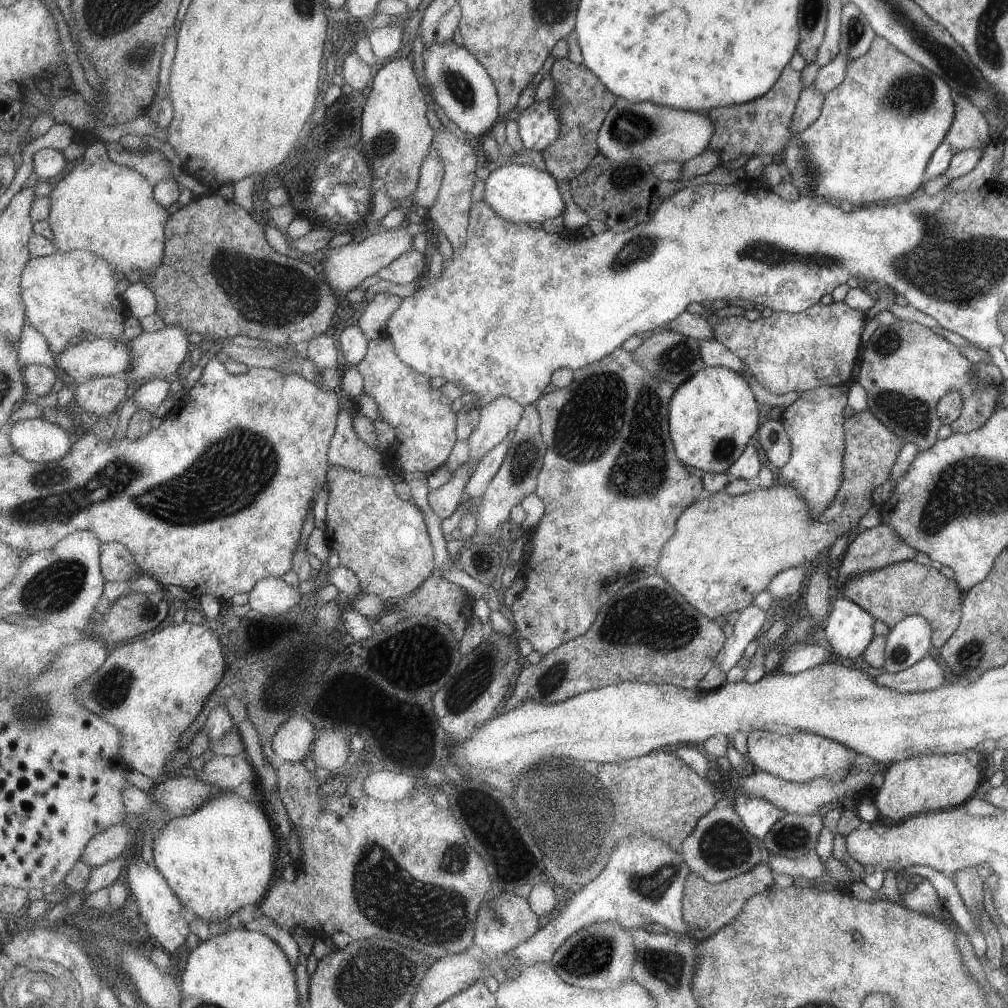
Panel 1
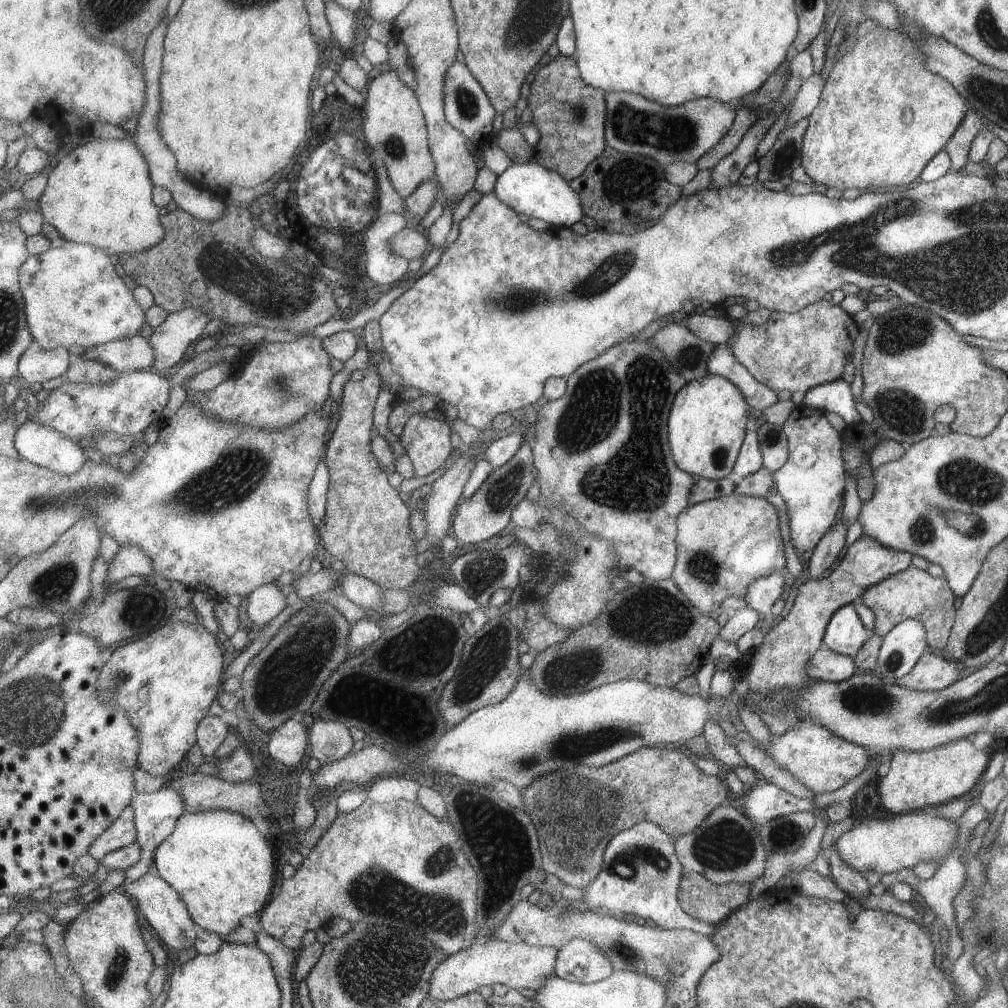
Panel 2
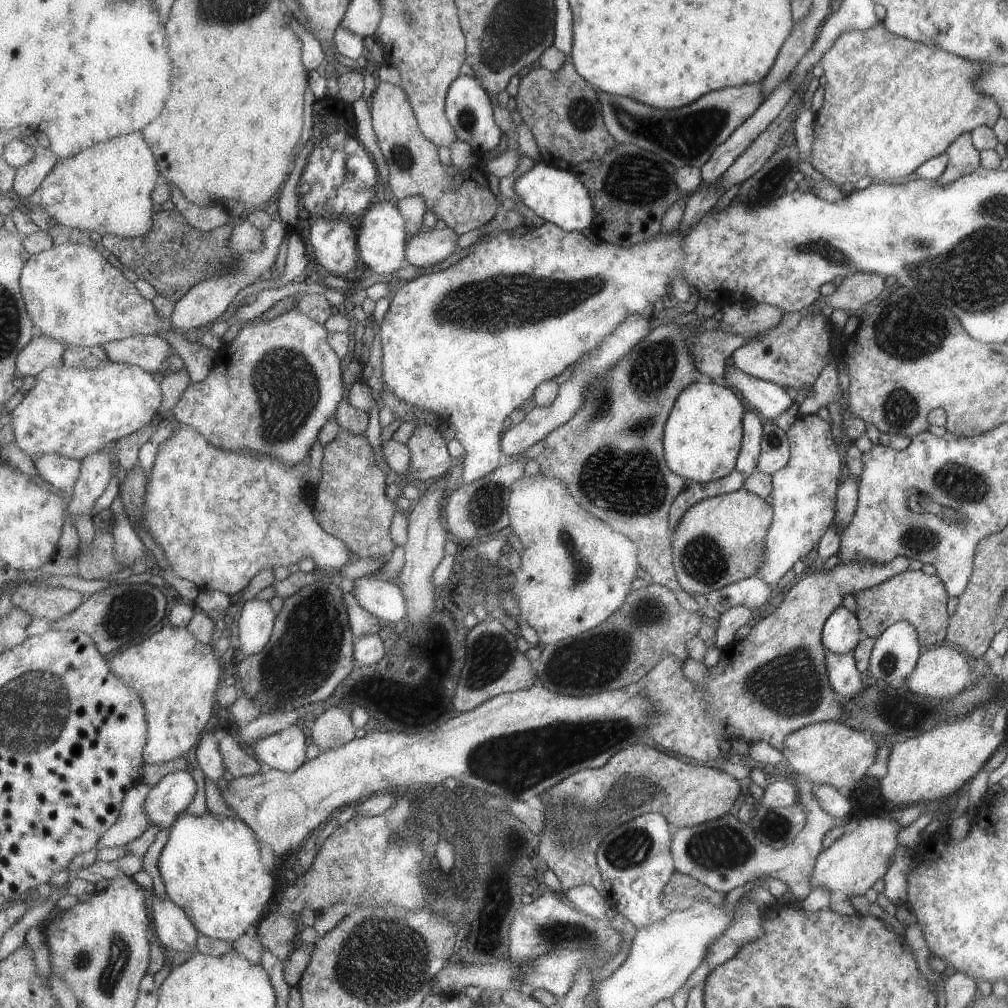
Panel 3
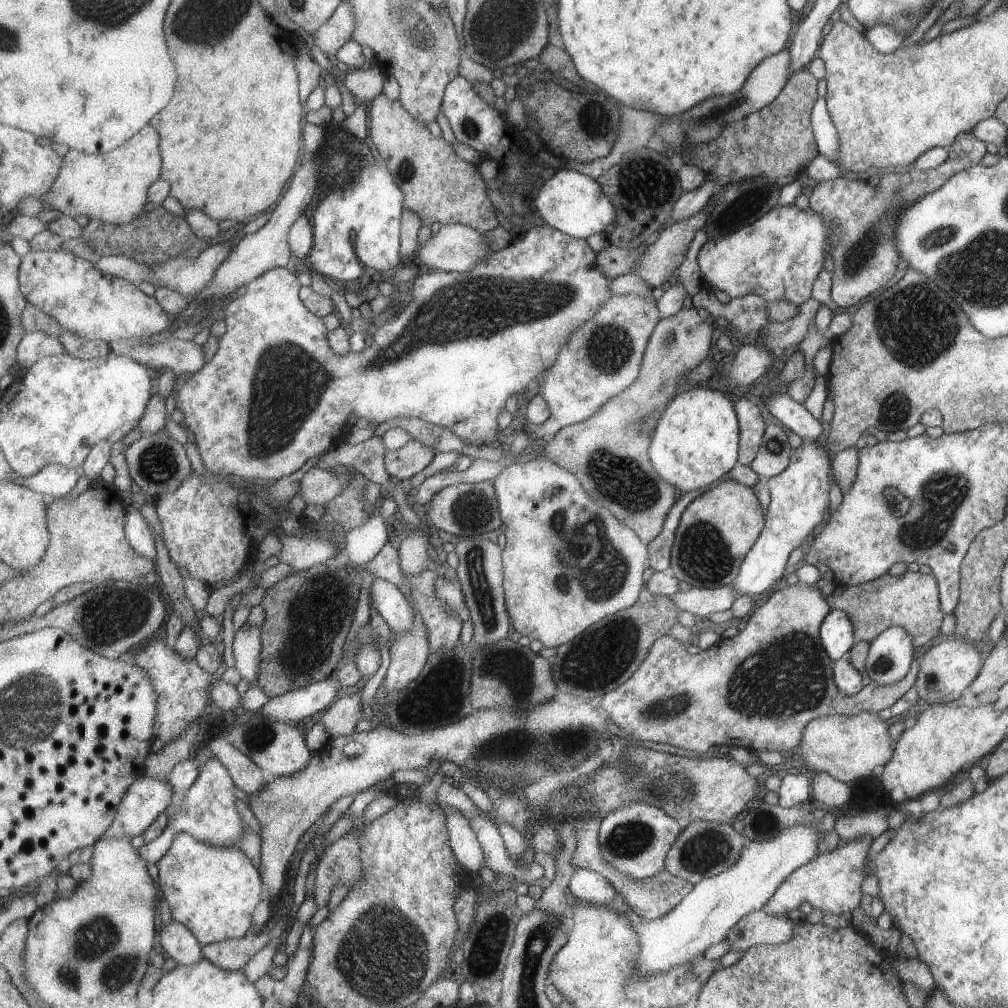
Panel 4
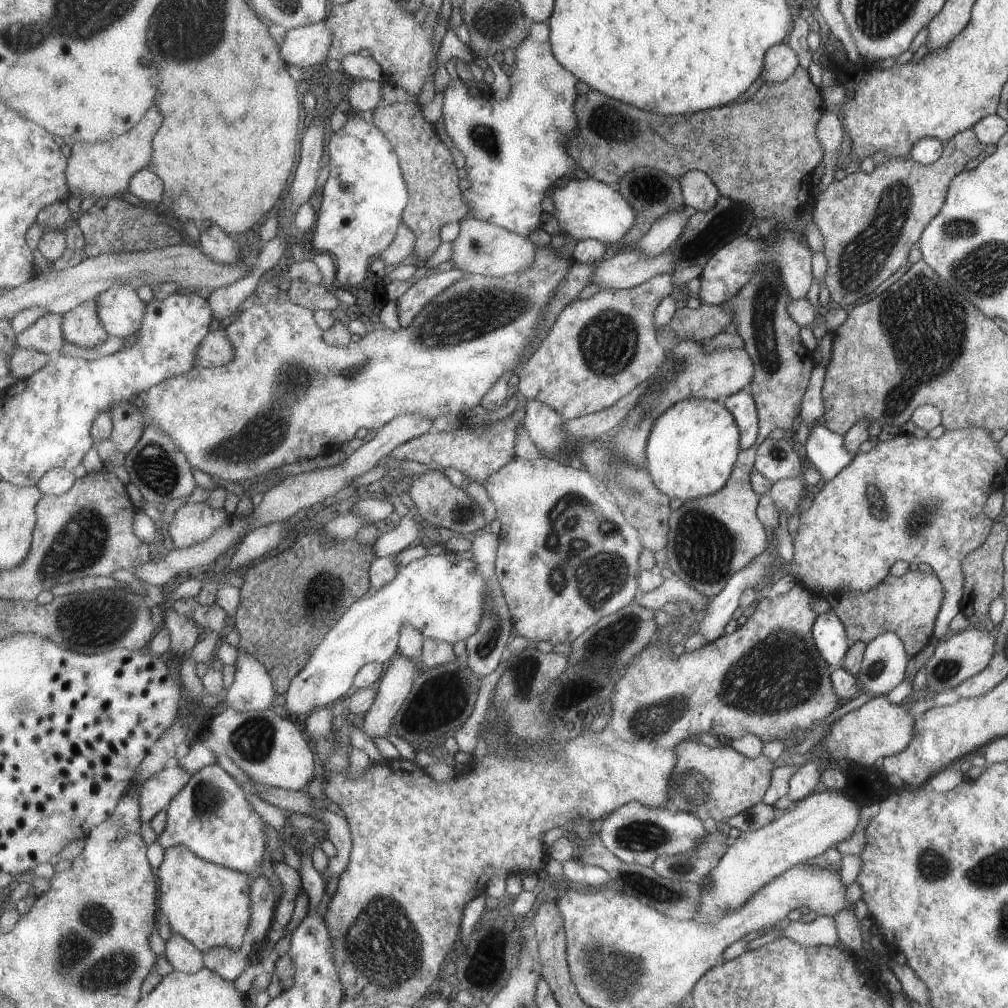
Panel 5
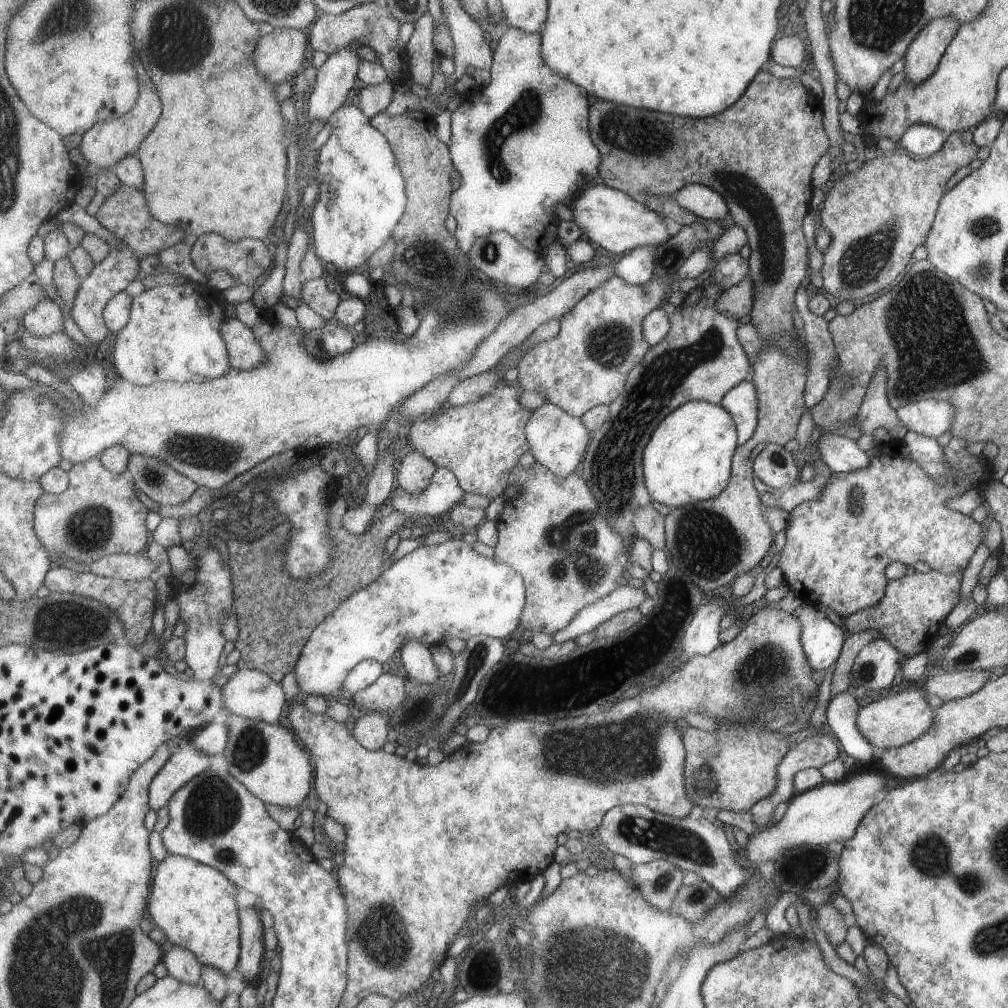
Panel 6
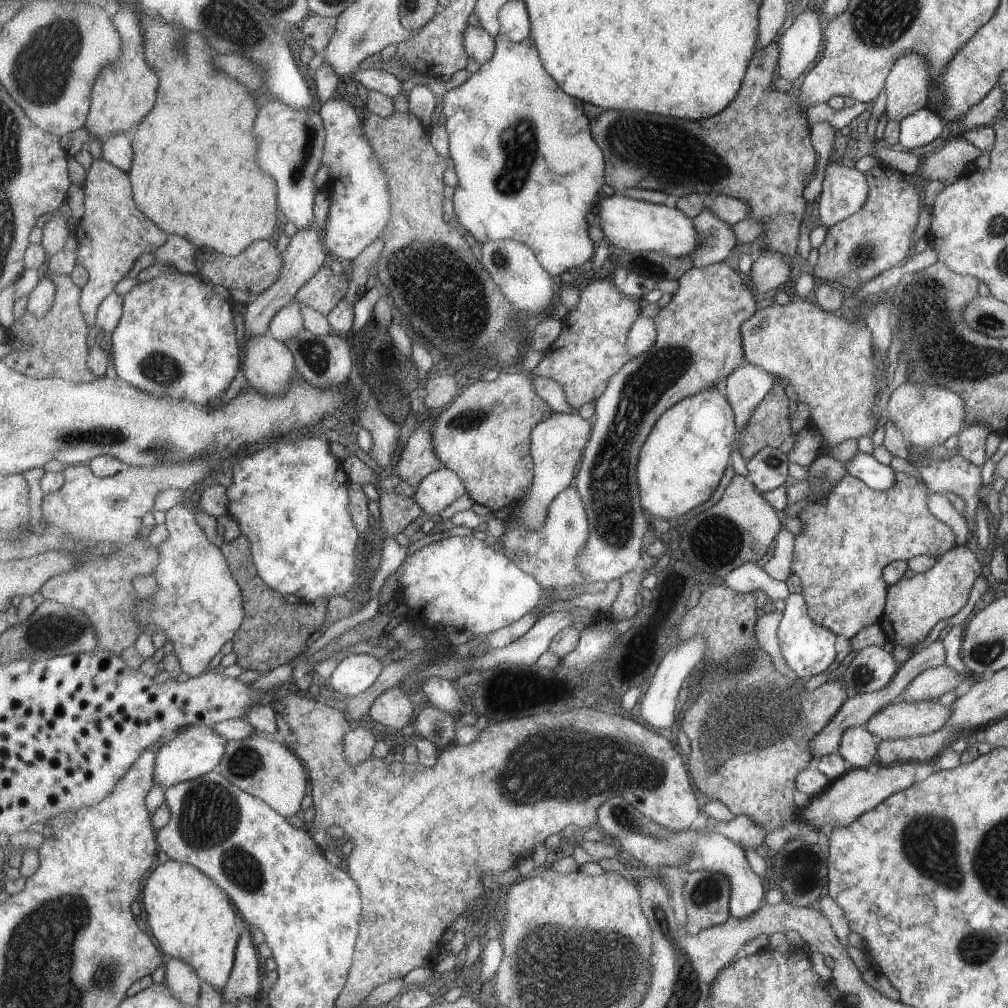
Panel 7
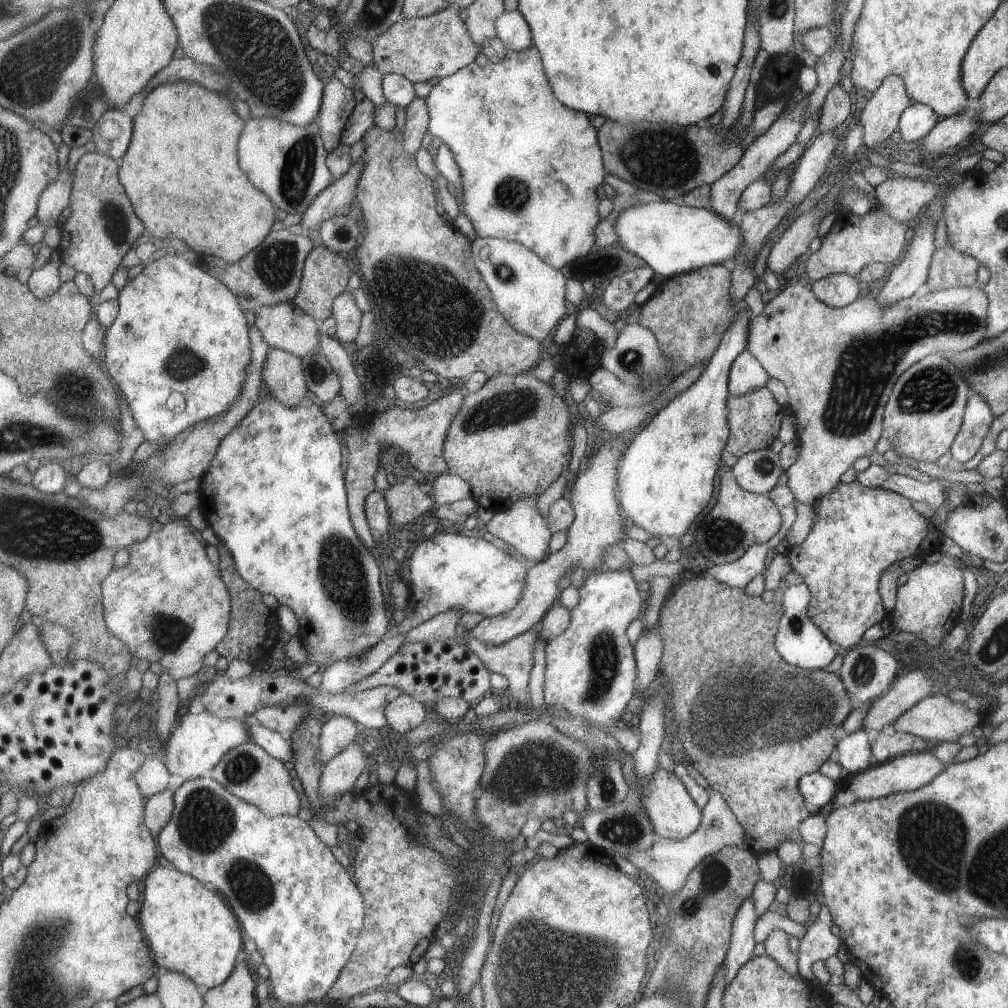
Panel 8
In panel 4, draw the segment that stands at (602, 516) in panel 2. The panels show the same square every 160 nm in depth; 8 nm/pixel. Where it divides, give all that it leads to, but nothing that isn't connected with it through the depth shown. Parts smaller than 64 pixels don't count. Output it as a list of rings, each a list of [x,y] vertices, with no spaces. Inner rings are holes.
[[[681,307],[675,314],[660,318],[654,326],[654,330],[647,341],[646,350],[642,356],[641,368],[639,369],[637,380],[633,381],[625,390],[622,390],[621,393],[611,397],[609,401],[605,401],[593,416],[570,424],[569,426],[564,426],[562,429],[559,429],[553,437],[546,440],[543,457],[551,460],[551,462],[554,462],[557,466],[570,471],[572,475],[577,477],[578,481],[582,484],[582,487],[587,491],[587,494],[590,495],[595,502],[599,502],[599,506],[607,508],[607,510],[610,511],[610,513],[614,515],[619,522],[626,527],[630,527],[632,531],[635,531],[635,534],[642,539],[644,544],[649,544],[649,542],[653,541],[661,532],[662,526],[665,524],[666,514],[669,512],[671,505],[673,505],[675,501],[675,496],[673,495],[673,490],[675,489],[674,486],[664,483],[660,479],[660,476],[654,469],[651,458],[649,457],[649,446],[652,434],[666,406],[670,404],[673,397],[684,387],[682,381],[686,378],[686,375],[690,371],[693,371],[702,362],[702,360],[706,358],[707,352],[709,352],[709,346],[712,345],[711,338],[713,334],[718,331],[711,320],[701,318],[695,309],[696,308],[689,308],[689,310],[685,310],[685,308]]]

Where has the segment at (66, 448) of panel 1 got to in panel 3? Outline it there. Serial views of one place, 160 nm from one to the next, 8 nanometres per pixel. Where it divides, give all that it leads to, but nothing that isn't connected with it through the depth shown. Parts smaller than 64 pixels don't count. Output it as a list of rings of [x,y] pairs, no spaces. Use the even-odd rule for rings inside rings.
[[[43,453],[34,463],[38,475],[59,491],[73,490],[82,471],[82,461],[57,453]]]

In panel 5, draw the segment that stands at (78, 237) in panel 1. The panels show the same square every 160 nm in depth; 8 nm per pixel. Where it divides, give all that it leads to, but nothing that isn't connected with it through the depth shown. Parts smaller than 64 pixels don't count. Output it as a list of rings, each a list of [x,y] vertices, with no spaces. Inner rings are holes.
[[[151,108],[151,114],[143,118],[139,126],[135,126],[129,132],[125,132],[118,138],[111,138],[106,142],[90,144],[84,141],[72,142],[72,153],[69,157],[67,168],[67,180],[71,186],[71,195],[79,199],[93,198],[101,199],[115,198],[121,192],[129,191],[131,178],[139,173],[139,170],[148,167],[153,156],[153,138],[159,132],[163,124],[163,114],[159,114],[155,108]]]

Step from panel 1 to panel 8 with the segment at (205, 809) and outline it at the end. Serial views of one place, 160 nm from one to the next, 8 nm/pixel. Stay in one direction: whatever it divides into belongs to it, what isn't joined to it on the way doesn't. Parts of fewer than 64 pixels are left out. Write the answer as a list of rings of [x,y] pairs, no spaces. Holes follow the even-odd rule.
[[[157,866],[145,881],[144,902],[140,910],[140,923],[151,954],[160,972],[179,972],[207,990],[224,984],[234,974],[245,941],[237,915],[225,898],[210,886],[203,885],[197,878],[175,867]]]

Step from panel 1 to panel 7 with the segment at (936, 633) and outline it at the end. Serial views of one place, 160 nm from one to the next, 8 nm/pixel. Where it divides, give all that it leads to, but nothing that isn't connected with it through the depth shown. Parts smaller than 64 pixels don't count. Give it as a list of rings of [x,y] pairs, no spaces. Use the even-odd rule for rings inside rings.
[[[969,543],[947,550],[942,557],[935,559],[929,570],[917,572],[911,578],[900,579],[887,585],[887,602],[883,618],[878,626],[885,634],[886,641],[895,647],[912,647],[921,642],[927,632],[939,622],[954,616],[967,600],[967,592],[975,578],[979,576],[979,562],[973,552],[969,552]]]

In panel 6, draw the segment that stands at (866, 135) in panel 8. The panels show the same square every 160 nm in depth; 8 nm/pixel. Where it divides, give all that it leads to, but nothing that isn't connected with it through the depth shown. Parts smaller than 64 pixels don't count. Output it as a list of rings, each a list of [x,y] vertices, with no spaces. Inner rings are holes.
[[[953,17],[930,20],[929,24],[910,42],[910,46],[903,56],[905,57],[905,64],[903,66],[905,78],[903,79],[903,83],[906,84],[907,81],[913,81],[919,84],[921,81],[929,78],[938,68],[947,46],[949,46],[957,32],[958,22]]]

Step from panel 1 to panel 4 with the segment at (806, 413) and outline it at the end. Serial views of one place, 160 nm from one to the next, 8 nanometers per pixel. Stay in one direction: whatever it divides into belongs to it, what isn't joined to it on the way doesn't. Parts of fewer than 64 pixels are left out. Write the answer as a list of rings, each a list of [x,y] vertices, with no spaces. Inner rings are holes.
[[[802,439],[802,443],[790,452],[790,464],[781,473],[765,480],[770,501],[767,505],[766,526],[754,545],[746,554],[738,576],[731,584],[739,594],[750,595],[754,599],[761,596],[775,580],[780,580],[793,548],[801,546],[803,538],[827,516],[829,486],[829,454],[822,439],[812,441]]]

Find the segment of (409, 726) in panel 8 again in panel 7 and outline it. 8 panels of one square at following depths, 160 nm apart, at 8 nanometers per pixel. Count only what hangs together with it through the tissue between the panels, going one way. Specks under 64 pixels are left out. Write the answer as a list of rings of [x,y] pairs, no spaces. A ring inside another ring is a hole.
[[[393,686],[387,692],[383,692],[371,706],[369,716],[375,722],[384,727],[390,727],[397,731],[403,730],[407,724],[413,724],[413,714],[415,714],[415,706],[409,700],[409,696],[405,690],[401,690],[401,686]]]

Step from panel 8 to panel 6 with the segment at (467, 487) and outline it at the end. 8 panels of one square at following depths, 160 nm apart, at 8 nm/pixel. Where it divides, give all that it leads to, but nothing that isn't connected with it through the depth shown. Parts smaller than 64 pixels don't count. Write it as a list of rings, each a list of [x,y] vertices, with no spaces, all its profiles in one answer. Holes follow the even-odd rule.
[[[438,467],[431,484],[423,494],[413,495],[402,491],[392,498],[393,508],[404,515],[413,517],[425,516],[426,520],[436,520],[440,514],[449,512],[461,505],[465,490],[457,475],[447,467]]]

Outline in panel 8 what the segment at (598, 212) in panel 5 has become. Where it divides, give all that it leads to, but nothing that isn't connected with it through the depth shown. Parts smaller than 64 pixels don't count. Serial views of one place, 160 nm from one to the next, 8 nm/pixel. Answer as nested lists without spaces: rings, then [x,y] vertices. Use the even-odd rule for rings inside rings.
[[[670,201],[647,202],[635,204],[619,212],[615,218],[614,230],[617,232],[618,244],[630,254],[641,258],[651,268],[654,275],[668,277],[673,274],[687,273],[701,266],[713,266],[735,258],[739,254],[739,246],[743,242],[741,228],[737,221],[727,222],[721,214],[715,214],[707,208],[694,208],[689,206],[677,206]]]

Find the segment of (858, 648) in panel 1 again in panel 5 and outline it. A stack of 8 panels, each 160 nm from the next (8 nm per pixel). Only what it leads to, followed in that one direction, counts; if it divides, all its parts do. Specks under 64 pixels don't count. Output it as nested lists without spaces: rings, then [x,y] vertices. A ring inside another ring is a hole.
[[[830,610],[825,614],[815,616],[814,625],[811,626],[811,640],[815,650],[827,666],[839,669],[842,659],[847,651],[847,638],[845,627],[835,614]]]

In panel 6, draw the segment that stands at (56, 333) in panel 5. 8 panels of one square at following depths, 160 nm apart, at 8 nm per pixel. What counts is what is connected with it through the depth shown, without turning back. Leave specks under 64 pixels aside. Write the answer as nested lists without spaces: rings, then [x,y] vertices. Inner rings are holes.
[[[48,299],[39,303],[31,312],[23,318],[24,328],[36,337],[48,337],[49,335],[63,331],[63,310]]]

